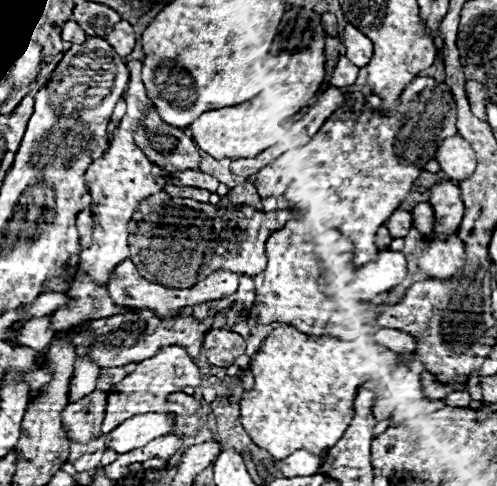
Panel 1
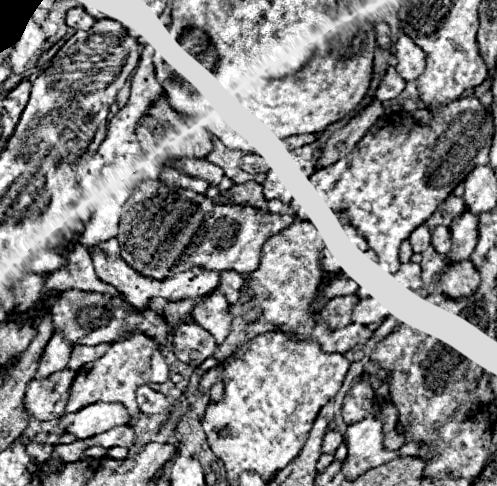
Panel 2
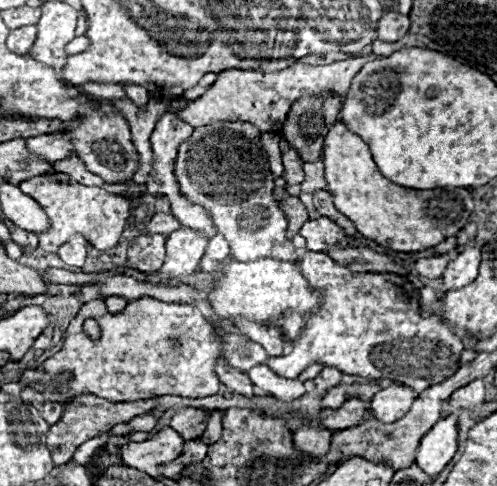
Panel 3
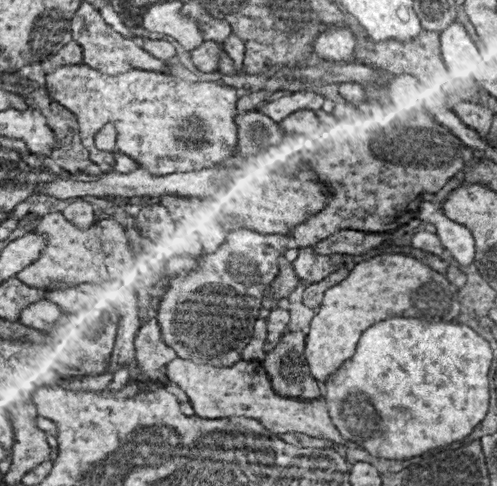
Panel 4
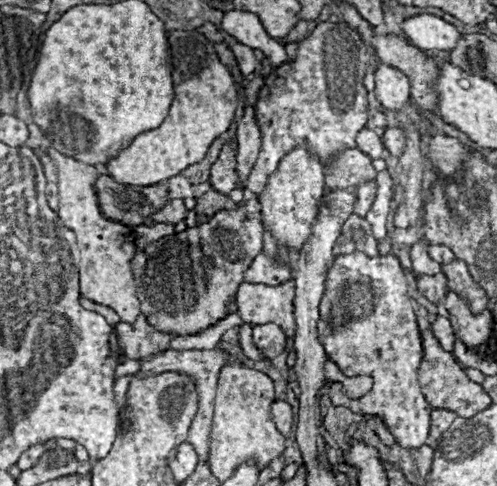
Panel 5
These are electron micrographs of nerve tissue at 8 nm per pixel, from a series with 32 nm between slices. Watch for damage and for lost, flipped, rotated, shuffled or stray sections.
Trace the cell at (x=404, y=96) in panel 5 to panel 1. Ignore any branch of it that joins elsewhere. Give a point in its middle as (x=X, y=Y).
(x=457, y=156)

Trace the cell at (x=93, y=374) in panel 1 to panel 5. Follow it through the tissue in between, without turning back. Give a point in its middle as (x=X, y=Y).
(x=183, y=463)

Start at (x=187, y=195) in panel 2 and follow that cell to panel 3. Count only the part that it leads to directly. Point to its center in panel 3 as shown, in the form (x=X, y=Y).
(x=222, y=167)

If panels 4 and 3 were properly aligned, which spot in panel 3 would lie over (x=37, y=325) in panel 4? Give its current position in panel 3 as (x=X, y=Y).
(x=41, y=138)

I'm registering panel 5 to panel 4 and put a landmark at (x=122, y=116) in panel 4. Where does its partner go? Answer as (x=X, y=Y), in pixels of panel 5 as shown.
(x=377, y=369)

